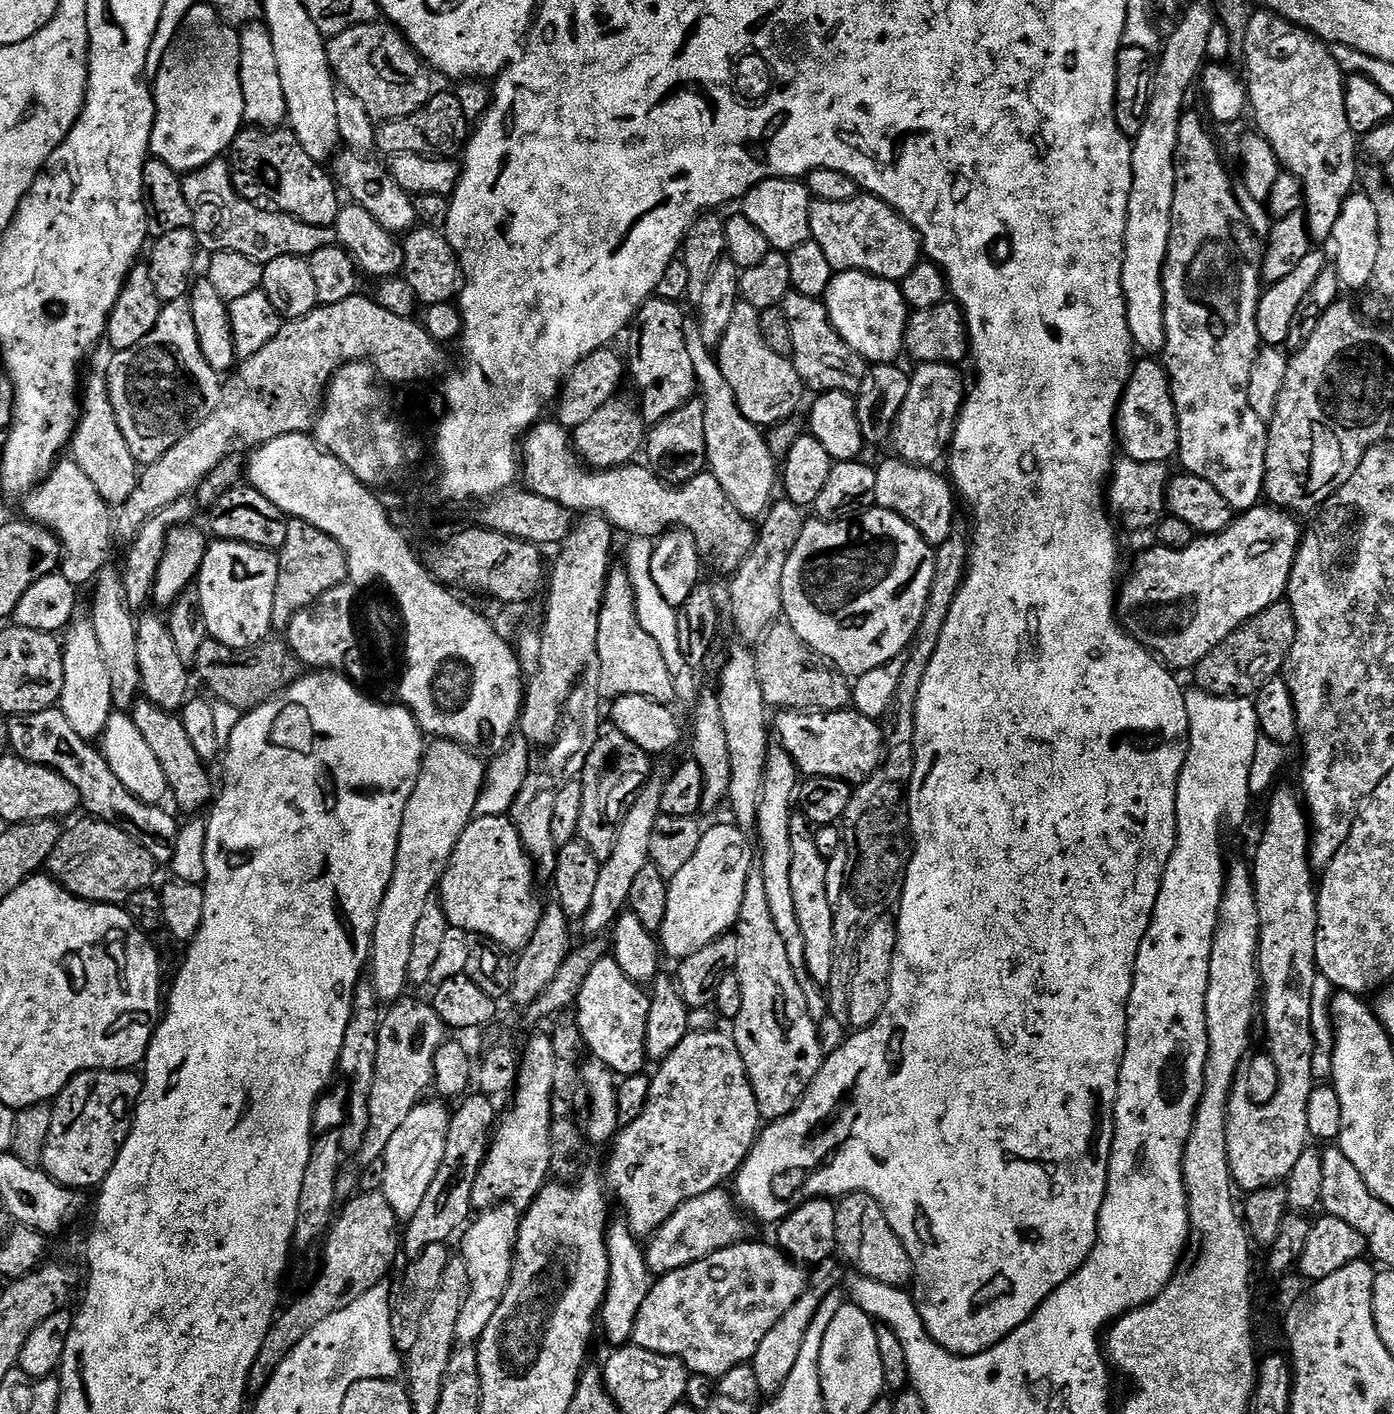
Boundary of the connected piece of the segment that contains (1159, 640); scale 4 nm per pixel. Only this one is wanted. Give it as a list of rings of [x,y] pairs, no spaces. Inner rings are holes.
[[[1257,506],[1237,515],[1225,532],[1214,537],[1196,538],[1181,552],[1156,548],[1146,553],[1137,562],[1132,580],[1126,581],[1124,588],[1122,584],[1119,603],[1136,612],[1136,620],[1126,624],[1128,635],[1169,669],[1195,669],[1227,636],[1285,599],[1288,579],[1292,577],[1292,568],[1302,545],[1302,531],[1289,513],[1275,506],[1264,507]]]

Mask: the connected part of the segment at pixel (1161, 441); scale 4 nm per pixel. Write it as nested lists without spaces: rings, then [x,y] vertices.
[[[1144,358],[1144,361],[1137,363],[1133,367],[1132,375],[1128,378],[1128,384],[1124,387],[1124,395],[1120,397],[1120,406],[1116,414],[1116,430],[1118,433],[1118,444],[1122,449],[1124,447],[1123,455],[1130,460],[1137,460],[1139,464],[1163,464],[1169,463],[1168,459],[1175,457],[1180,450],[1180,427],[1178,426],[1178,418],[1176,417],[1176,407],[1172,401],[1172,386],[1168,379],[1168,373],[1163,367],[1160,368],[1155,364],[1155,359]]]

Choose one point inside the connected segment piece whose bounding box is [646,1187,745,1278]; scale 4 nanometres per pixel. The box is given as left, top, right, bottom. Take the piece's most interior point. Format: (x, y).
(702, 1226)

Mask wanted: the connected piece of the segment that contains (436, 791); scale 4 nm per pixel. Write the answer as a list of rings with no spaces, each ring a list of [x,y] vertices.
[[[437,739],[427,745],[414,794],[410,794],[410,802],[406,802],[394,874],[382,898],[372,935],[370,983],[376,991],[377,1001],[399,1001],[405,995],[404,988],[409,987],[414,930],[425,923],[426,902],[434,899],[440,879],[454,854],[454,846],[458,846],[458,838],[462,838],[466,826],[476,816],[478,798],[484,793],[486,764],[480,760],[483,759],[477,753],[453,740]]]

